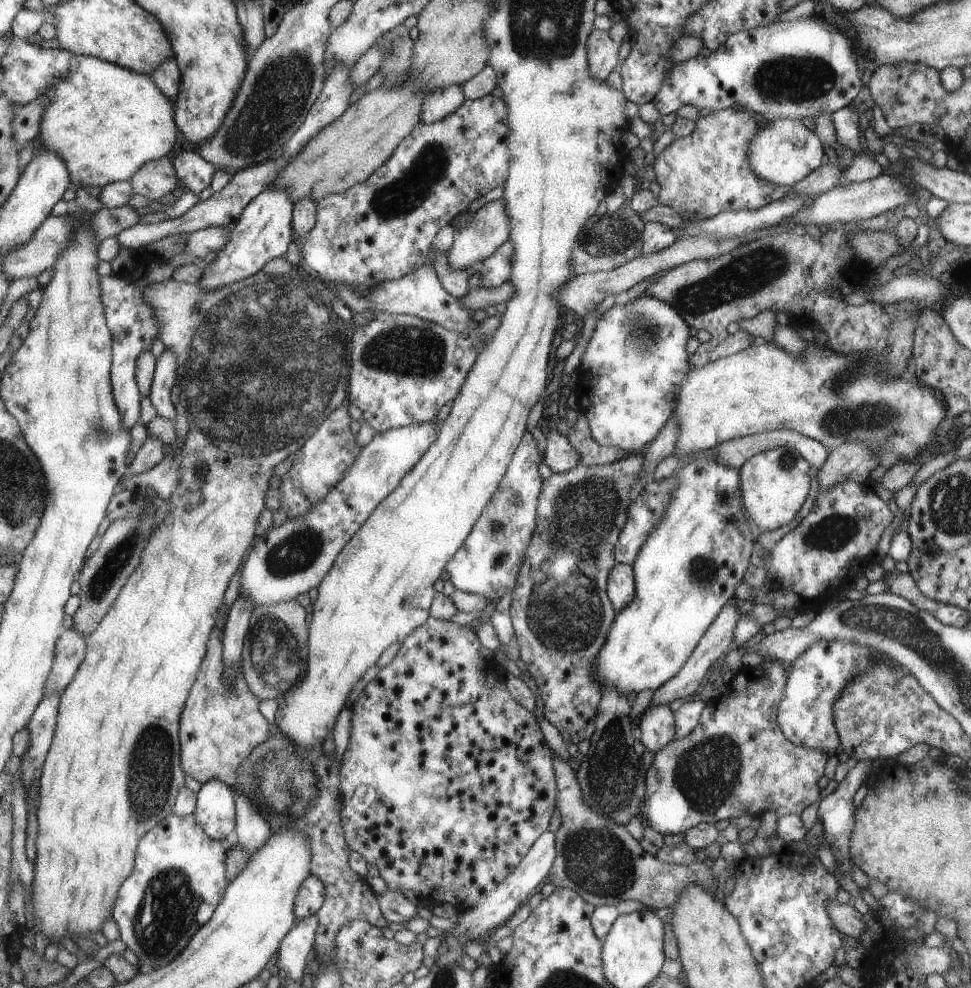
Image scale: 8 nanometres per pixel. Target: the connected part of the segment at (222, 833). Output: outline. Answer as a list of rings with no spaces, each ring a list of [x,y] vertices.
[[[211,779],[204,782],[196,792],[196,805],[192,812],[204,833],[213,840],[229,839],[235,828],[235,792],[222,780]]]

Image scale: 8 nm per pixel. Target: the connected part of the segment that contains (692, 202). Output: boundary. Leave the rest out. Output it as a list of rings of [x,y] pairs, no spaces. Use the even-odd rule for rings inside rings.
[[[727,107],[710,111],[705,117],[699,117],[695,124],[691,134],[673,139],[654,158],[652,168],[659,184],[657,205],[669,207],[685,221],[692,221],[706,219],[723,211],[753,210],[765,207],[766,204],[783,198],[788,192],[788,185],[767,182],[757,176],[748,165],[748,145],[758,132],[758,125],[750,114]]]

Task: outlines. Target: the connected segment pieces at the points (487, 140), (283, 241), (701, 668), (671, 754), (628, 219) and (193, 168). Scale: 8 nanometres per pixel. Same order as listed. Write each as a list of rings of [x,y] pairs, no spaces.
[[[483,95],[478,99],[464,100],[453,112],[444,116],[441,120],[434,123],[418,122],[409,131],[406,137],[403,137],[397,148],[389,159],[385,160],[381,166],[378,166],[365,181],[349,187],[346,191],[327,195],[325,199],[316,202],[316,221],[313,228],[306,235],[301,235],[295,241],[301,261],[297,266],[305,270],[310,278],[317,278],[324,283],[333,283],[334,285],[347,285],[352,289],[357,289],[362,293],[366,293],[371,287],[377,283],[383,283],[388,280],[400,279],[403,275],[410,274],[416,268],[419,268],[425,258],[429,258],[429,246],[433,236],[437,234],[437,230],[445,224],[451,224],[455,215],[462,213],[469,202],[473,202],[475,198],[484,196],[489,190],[495,187],[501,187],[508,175],[508,163],[510,162],[510,153],[508,150],[508,108],[507,104],[501,97],[492,95]]]
[[[265,188],[255,198],[252,198],[241,211],[239,218],[231,224],[230,235],[222,249],[216,252],[213,261],[207,263],[201,270],[201,276],[197,279],[196,284],[203,291],[217,291],[220,288],[230,285],[231,283],[243,280],[249,275],[255,274],[260,268],[271,259],[281,257],[287,250],[291,242],[291,219],[293,215],[293,203],[290,201],[288,194],[282,189]]]
[[[731,597],[731,600],[728,600],[722,606],[722,610],[718,612],[717,618],[707,627],[705,634],[699,639],[698,646],[691,652],[686,663],[682,664],[682,668],[679,670],[678,674],[653,691],[652,699],[647,707],[651,705],[668,705],[675,699],[688,699],[696,696],[701,686],[706,681],[705,674],[708,673],[707,670],[712,668],[711,664],[716,662],[721,654],[726,654],[729,643],[732,641],[733,628],[735,628],[735,623],[740,618],[738,609],[734,604],[735,600]]]
[[[773,659],[773,662],[761,661],[756,666],[742,665],[741,669],[733,674],[733,678],[720,689],[718,696],[704,703],[697,726],[687,736],[680,739],[673,738],[665,746],[654,752],[653,761],[647,769],[647,782],[653,776],[657,776],[659,778],[659,786],[657,786],[657,790],[651,796],[647,796],[647,800],[644,803],[643,816],[641,817],[643,825],[651,826],[659,834],[672,835],[689,831],[691,827],[699,823],[713,825],[717,820],[737,818],[742,814],[759,817],[766,810],[772,810],[777,814],[778,818],[783,815],[799,815],[803,808],[819,801],[823,792],[817,787],[817,780],[822,776],[823,766],[830,754],[821,749],[794,745],[786,739],[777,721],[778,708],[781,700],[783,700],[785,688],[785,670],[783,670],[783,666],[779,664],[779,661]]]
[[[627,203],[622,204],[617,211],[605,211],[603,214],[591,215],[574,240],[573,252],[570,254],[570,266],[573,268],[574,274],[610,271],[637,257],[644,224]]]
[[[179,151],[171,159],[179,189],[191,190],[197,195],[210,184],[216,171],[210,162],[203,160],[195,151]]]

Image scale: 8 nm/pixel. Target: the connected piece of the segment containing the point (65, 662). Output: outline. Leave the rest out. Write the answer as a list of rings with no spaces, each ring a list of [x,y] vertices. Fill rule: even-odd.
[[[73,628],[62,631],[55,649],[55,664],[47,677],[45,696],[65,692],[83,664],[87,649],[87,638],[82,634]]]

